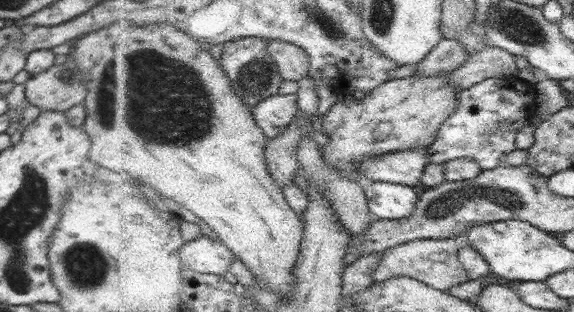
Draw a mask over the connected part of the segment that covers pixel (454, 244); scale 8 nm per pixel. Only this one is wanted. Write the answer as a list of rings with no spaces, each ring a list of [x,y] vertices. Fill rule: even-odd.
[[[421,238],[389,248],[376,271],[375,283],[386,283],[398,277],[411,277],[426,282],[437,290],[452,291],[458,285],[471,282],[470,273],[462,262],[462,240],[452,238]]]

